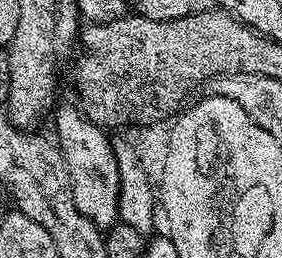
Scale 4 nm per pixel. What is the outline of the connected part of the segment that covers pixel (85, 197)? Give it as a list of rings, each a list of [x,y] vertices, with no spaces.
[[[60,105],[53,114],[56,134],[54,137],[57,139],[60,152],[65,156],[65,164],[69,168],[69,176],[73,184],[73,200],[77,200],[77,208],[81,212],[81,216],[85,216],[100,230],[107,232],[120,221],[119,185],[121,176],[119,175],[119,161],[115,155],[115,146],[107,139],[108,131],[96,122],[92,122],[78,105],[62,106]]]

